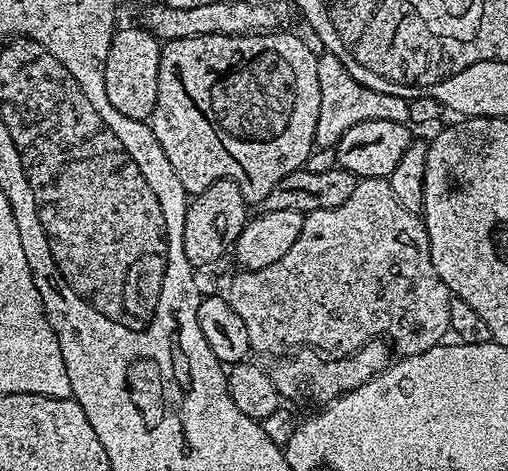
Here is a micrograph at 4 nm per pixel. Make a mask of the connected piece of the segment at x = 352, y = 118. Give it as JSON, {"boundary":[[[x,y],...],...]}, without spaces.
{"boundary":[[[325,51],[318,56],[316,78],[320,82],[320,114],[316,118],[314,143],[319,149],[333,149],[339,138],[360,122],[391,120],[397,124],[406,124],[408,121],[410,101],[392,94],[380,94],[380,90],[372,90],[356,82],[356,78],[348,74],[344,62],[340,62],[340,58],[330,52]]]}

